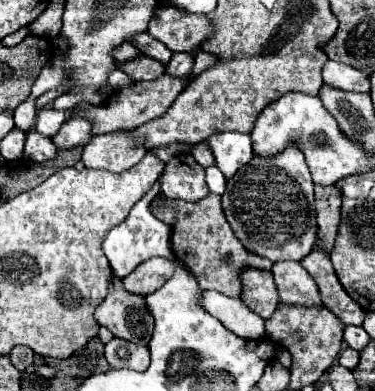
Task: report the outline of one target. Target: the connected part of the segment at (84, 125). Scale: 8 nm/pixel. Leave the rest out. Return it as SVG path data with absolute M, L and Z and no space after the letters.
M78 102L74 108L68 110L66 122L58 130L58 134L52 138L52 142L58 150L70 150L70 148L76 148L76 146L90 144L90 140L94 138L92 122L86 116L86 112L90 108L92 108L92 104Z

